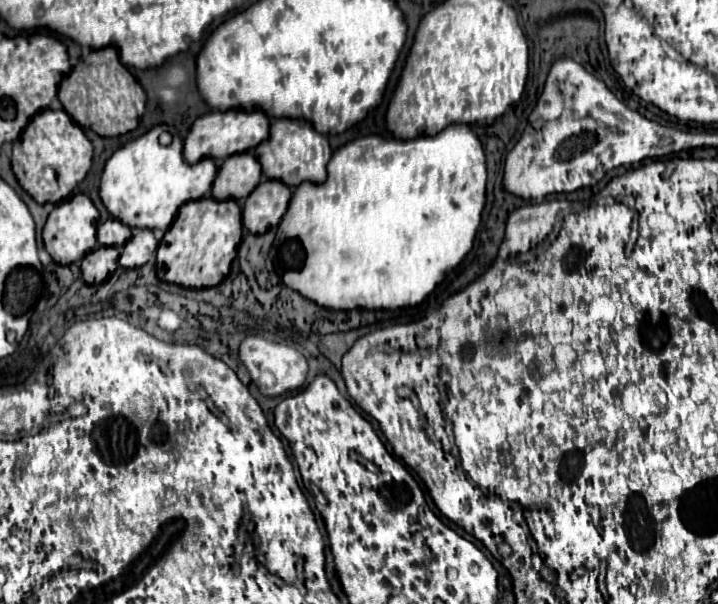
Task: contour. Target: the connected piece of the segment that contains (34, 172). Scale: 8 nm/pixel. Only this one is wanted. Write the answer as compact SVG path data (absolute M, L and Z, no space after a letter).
M43 110L13 142L13 172L25 192L39 204L59 204L91 168L93 146L79 124L65 110Z

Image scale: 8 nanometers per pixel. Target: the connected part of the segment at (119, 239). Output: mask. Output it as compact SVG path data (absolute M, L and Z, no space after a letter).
M109 218L97 228L97 240L101 246L123 246L129 238L131 238L131 228L115 218Z

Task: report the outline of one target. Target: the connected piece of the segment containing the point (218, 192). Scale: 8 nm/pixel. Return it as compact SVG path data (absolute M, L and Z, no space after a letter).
M243 152L229 156L215 176L215 182L211 186L211 194L217 200L239 200L247 198L251 190L259 184L261 178L261 166L259 162Z

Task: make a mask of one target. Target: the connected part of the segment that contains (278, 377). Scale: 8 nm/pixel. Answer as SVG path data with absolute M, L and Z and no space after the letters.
M247 336L239 346L239 360L251 374L253 384L261 390L265 396L283 396L285 392L297 390L305 384L307 378L308 363L305 356L291 344L279 344L265 340L261 336Z

